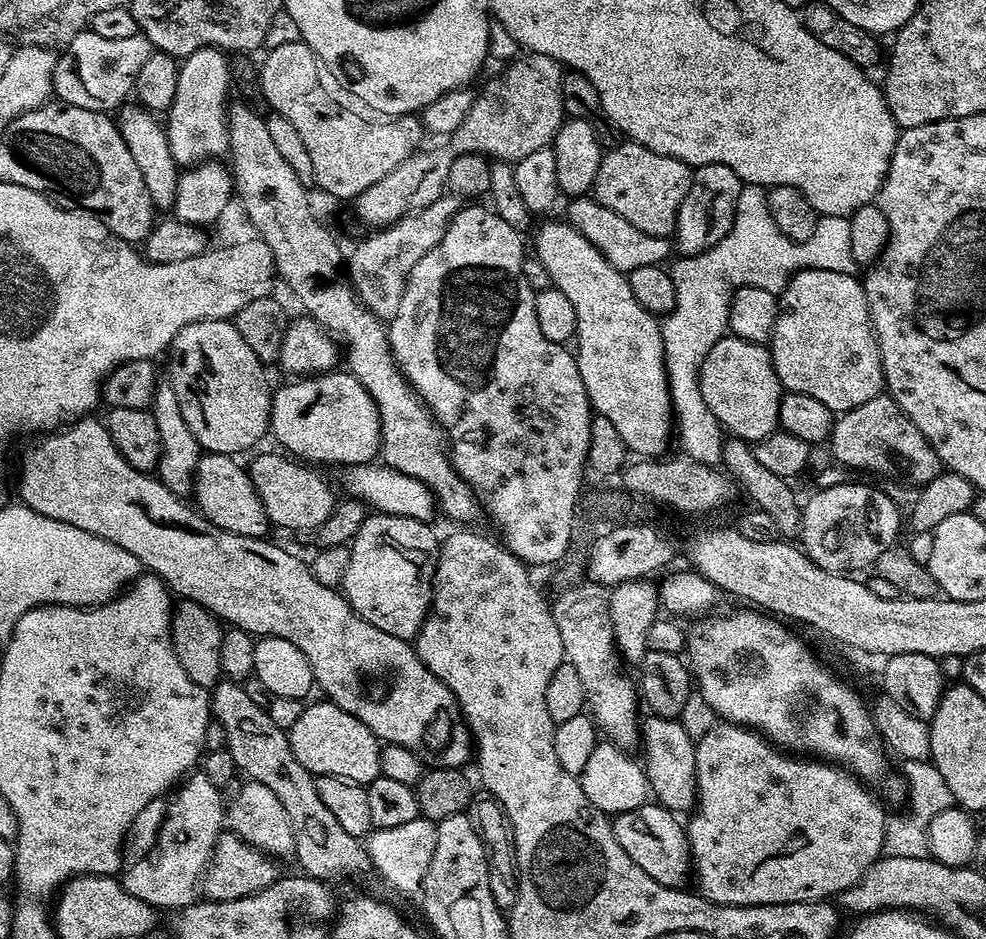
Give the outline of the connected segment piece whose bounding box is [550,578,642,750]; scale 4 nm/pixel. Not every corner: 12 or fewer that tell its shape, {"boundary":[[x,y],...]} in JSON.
{"boundary":[[609,589],[551,601],[564,658],[609,741],[640,744],[638,688],[620,670]]}

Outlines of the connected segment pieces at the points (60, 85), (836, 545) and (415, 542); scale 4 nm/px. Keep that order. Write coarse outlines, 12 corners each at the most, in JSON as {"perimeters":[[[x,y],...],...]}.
{"perimeters":[[[81,30],[56,61],[55,95],[111,113],[153,50],[143,34]],[[845,482],[813,493],[798,544],[822,570],[855,573],[864,540],[892,542],[886,493]],[[370,514],[342,595],[415,641],[441,546],[432,527]]]}

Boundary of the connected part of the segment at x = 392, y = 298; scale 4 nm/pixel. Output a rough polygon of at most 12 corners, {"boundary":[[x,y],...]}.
{"boundary":[[461,197],[368,234],[346,275],[378,319],[398,314],[418,258],[438,246]]}

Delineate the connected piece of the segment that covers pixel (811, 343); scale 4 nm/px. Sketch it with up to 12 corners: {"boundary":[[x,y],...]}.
{"boundary":[[807,268],[772,331],[781,389],[834,414],[885,391],[864,285]]}

